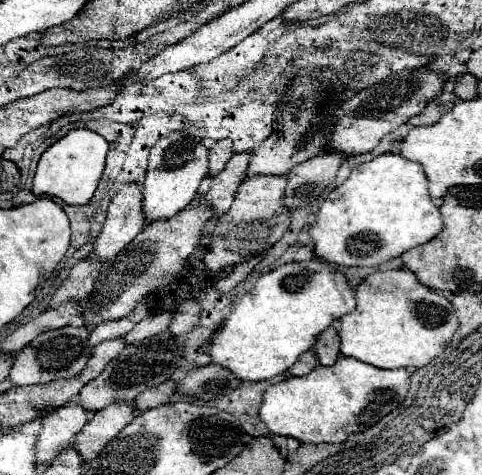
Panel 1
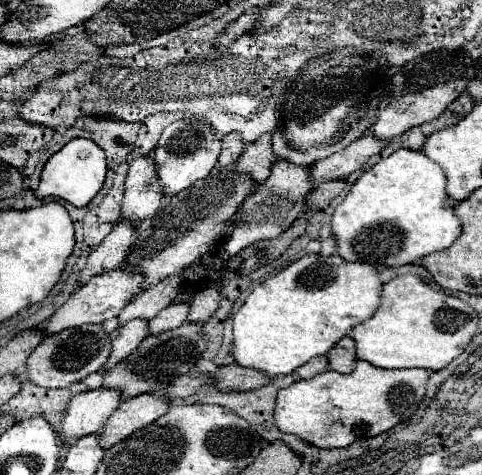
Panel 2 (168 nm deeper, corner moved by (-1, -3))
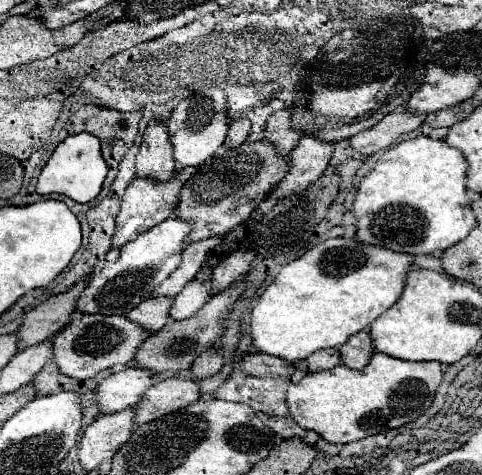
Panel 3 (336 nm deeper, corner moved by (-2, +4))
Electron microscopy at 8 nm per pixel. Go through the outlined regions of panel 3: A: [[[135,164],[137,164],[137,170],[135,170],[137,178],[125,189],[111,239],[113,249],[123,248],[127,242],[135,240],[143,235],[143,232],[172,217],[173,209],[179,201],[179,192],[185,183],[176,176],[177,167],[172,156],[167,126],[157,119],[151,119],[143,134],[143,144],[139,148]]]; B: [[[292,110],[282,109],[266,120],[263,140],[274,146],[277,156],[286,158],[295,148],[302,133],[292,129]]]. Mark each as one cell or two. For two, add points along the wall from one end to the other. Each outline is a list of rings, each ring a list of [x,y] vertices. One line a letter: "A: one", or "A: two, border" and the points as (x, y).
A: two, border (175, 176), (171, 176), (162, 182), (155, 182), (142, 177), (137, 178)
B: one

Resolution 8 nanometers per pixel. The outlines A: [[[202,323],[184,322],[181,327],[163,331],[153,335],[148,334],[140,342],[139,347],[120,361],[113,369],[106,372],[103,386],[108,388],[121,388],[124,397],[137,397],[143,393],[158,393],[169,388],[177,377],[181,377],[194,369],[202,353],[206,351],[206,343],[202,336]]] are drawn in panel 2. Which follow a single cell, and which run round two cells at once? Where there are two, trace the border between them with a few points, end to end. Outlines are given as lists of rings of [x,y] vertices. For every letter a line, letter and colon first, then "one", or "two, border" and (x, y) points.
A: one

